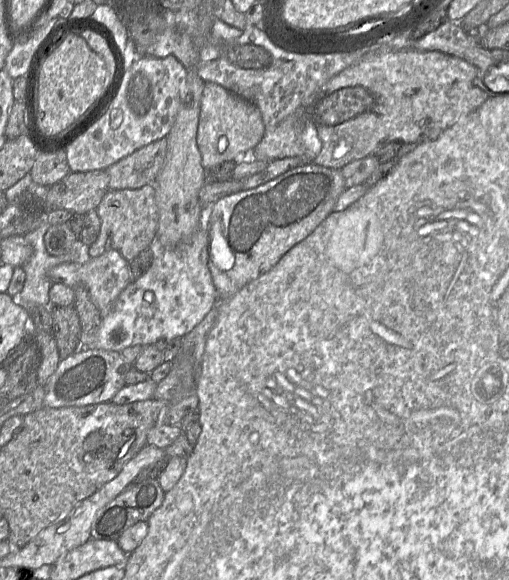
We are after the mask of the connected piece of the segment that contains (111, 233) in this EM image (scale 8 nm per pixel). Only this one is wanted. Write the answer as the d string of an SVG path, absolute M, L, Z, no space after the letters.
M154 184L138 189L109 190L96 209L101 219L101 230L96 241L89 247L77 241L77 254L97 257L109 250L120 253L128 262L143 250L151 247L158 229L158 209Z

